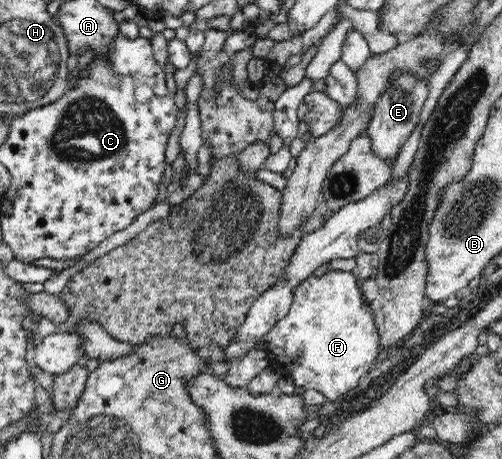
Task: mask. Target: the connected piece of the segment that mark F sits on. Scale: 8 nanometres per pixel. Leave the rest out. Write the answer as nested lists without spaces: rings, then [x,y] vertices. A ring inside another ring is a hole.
[[[329,270],[321,277],[313,275],[299,286],[293,288],[293,304],[289,312],[278,320],[269,333],[264,336],[264,348],[268,352],[269,365],[280,376],[291,376],[294,380],[297,395],[305,394],[305,390],[317,390],[335,402],[343,398],[351,388],[355,388],[365,374],[369,374],[377,362],[379,354],[380,333],[373,321],[373,311],[363,299],[363,291],[359,287],[359,276],[354,272]]]

